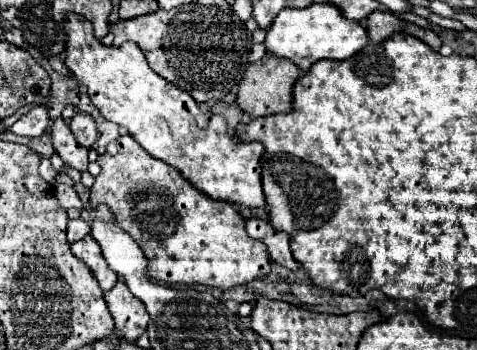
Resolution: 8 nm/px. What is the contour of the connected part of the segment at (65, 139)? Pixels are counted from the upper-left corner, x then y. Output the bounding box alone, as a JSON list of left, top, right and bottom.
[52,118,88,172]

